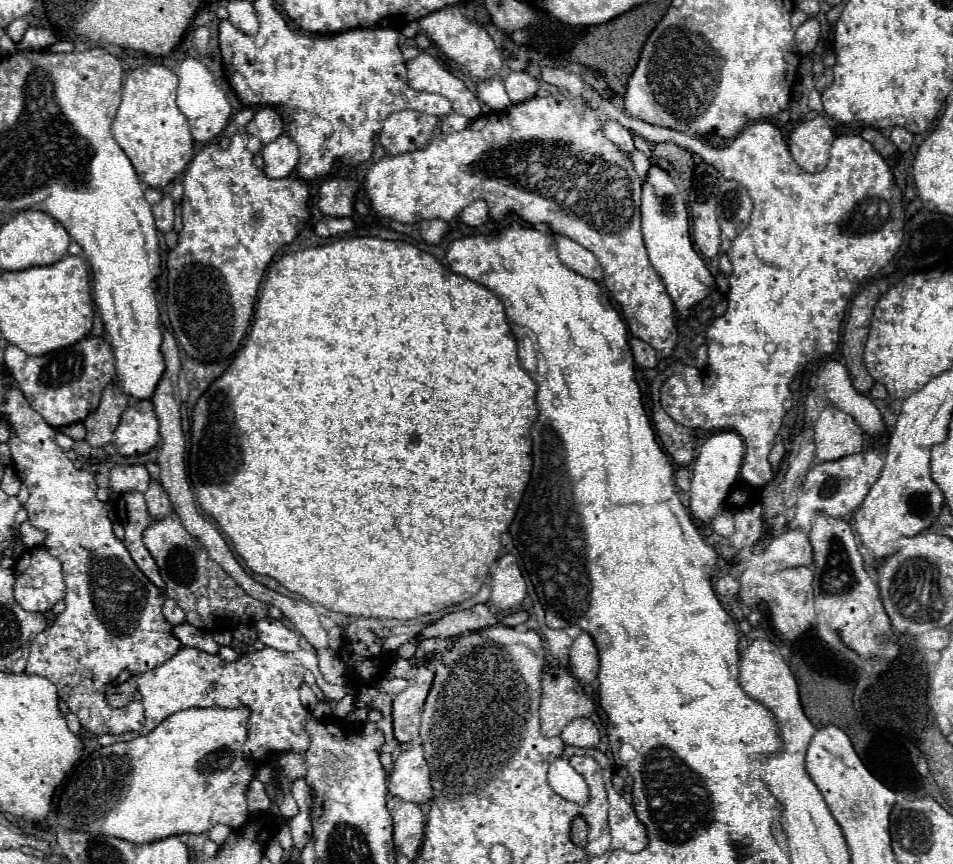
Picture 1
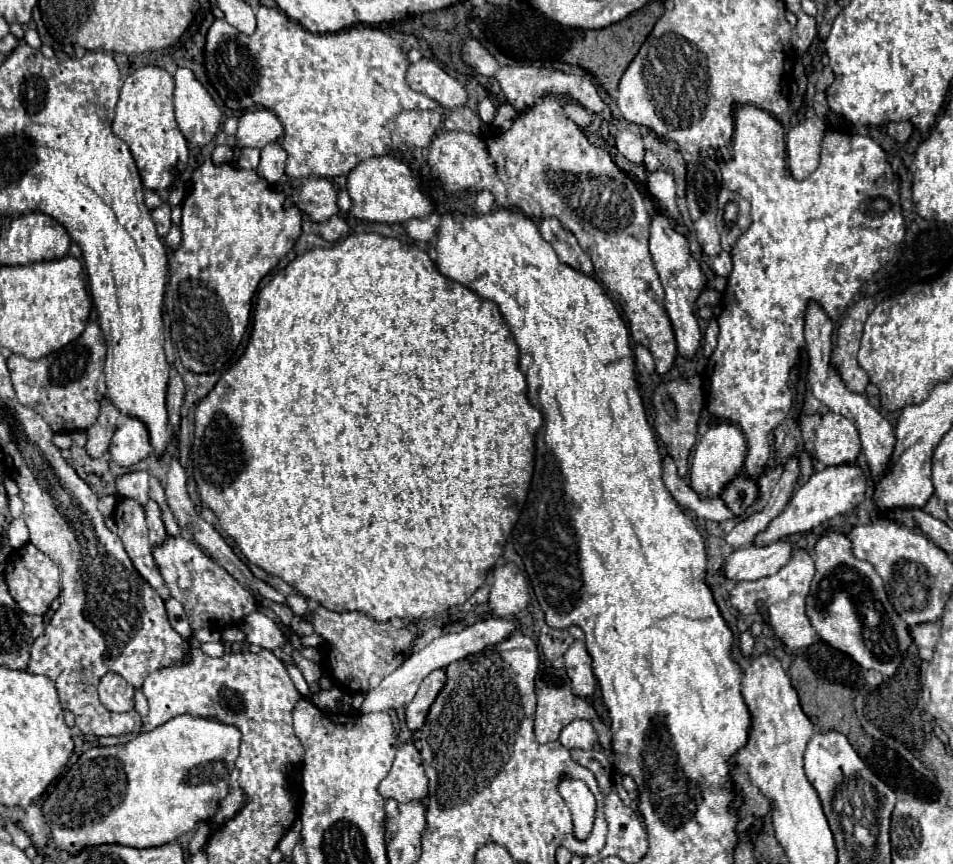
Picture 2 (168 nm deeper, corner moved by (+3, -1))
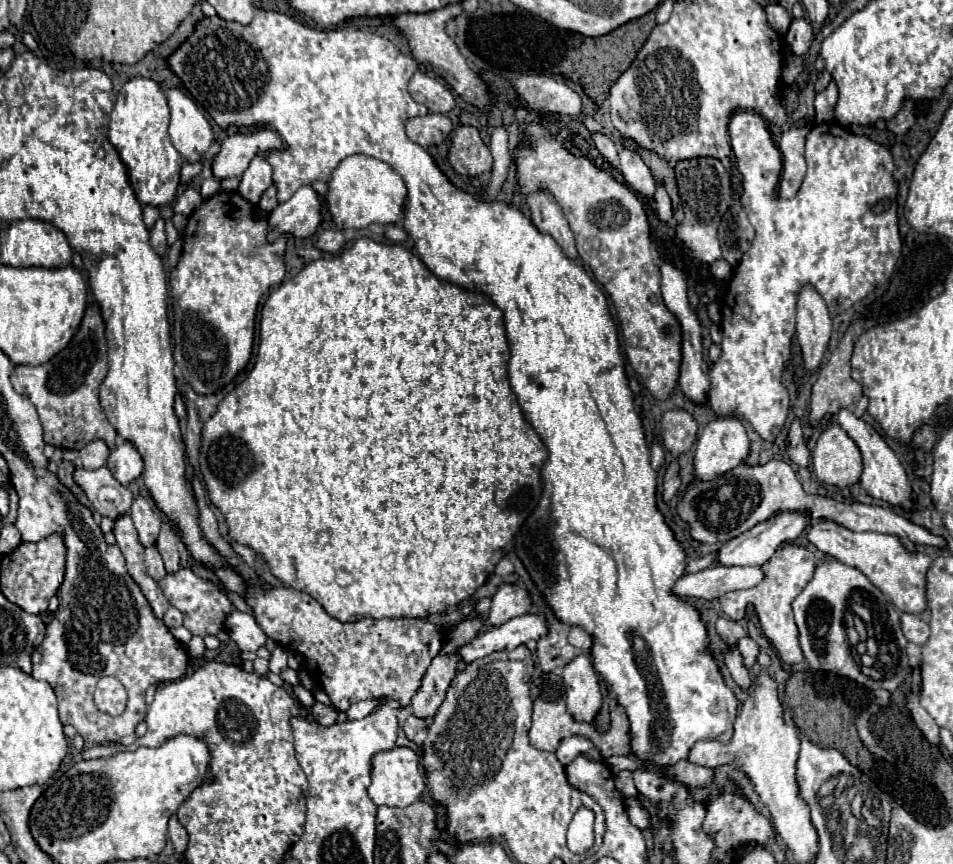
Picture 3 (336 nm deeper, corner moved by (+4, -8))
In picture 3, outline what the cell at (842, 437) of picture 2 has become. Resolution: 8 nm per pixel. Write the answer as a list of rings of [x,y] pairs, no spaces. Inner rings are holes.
[[[830,424],[816,442],[812,466],[818,480],[846,488],[860,480],[862,456],[854,440],[838,424]]]

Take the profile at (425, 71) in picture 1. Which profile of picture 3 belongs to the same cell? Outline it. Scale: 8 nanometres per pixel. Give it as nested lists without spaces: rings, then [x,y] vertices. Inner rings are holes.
[[[416,72],[410,78],[408,92],[412,98],[420,104],[424,104],[430,112],[448,114],[454,108],[454,96],[446,84],[442,84],[438,78],[432,78],[424,72]]]

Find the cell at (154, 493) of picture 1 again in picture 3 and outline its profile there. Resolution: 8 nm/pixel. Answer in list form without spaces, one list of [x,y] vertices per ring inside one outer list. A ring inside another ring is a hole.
[[[152,544],[152,546],[146,548],[146,566],[148,566],[148,572],[150,572],[150,576],[152,576],[154,580],[160,580],[160,578],[166,574],[166,570],[164,570],[164,560],[162,560],[156,544]]]

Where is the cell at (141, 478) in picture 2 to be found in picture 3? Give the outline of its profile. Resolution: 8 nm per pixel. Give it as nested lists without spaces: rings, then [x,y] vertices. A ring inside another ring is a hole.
[[[136,496],[132,502],[132,520],[138,530],[142,546],[150,546],[156,542],[156,536],[160,532],[162,518],[158,512],[154,512],[154,506],[148,498]]]

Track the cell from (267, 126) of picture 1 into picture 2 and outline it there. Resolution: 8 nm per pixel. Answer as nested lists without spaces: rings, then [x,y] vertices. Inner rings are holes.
[[[257,109],[257,111],[247,111],[245,115],[239,117],[239,127],[235,133],[235,147],[253,147],[253,149],[263,149],[269,143],[275,143],[283,135],[283,127],[277,119],[275,113],[267,109]]]

